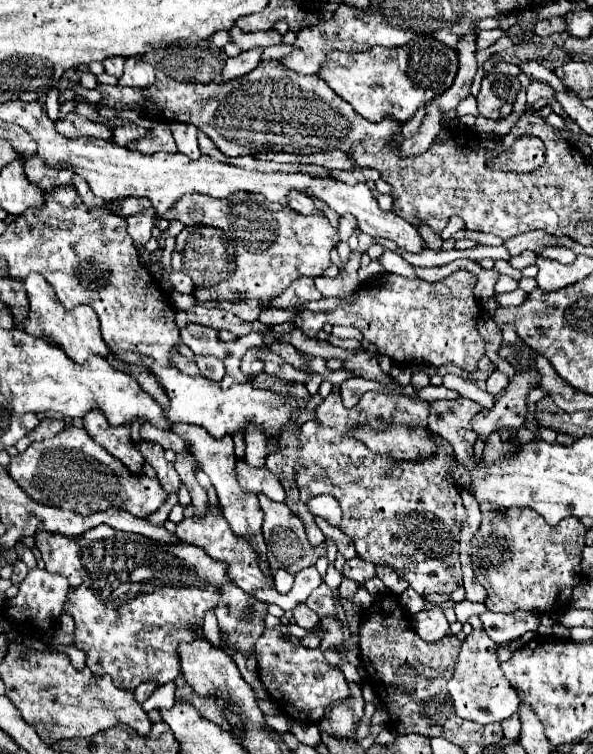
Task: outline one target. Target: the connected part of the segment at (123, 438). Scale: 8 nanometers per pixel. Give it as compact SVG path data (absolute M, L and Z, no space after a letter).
M91 409L85 417L85 431L101 445L105 447L113 457L117 457L121 463L129 467L133 473L141 473L141 467L145 463L143 455L137 451L137 447L131 441L131 425L117 425L111 427L101 409Z

